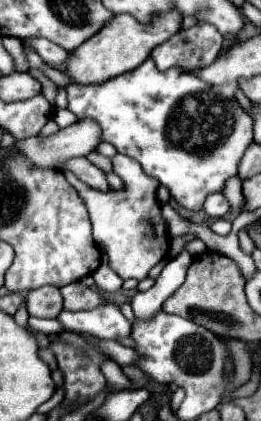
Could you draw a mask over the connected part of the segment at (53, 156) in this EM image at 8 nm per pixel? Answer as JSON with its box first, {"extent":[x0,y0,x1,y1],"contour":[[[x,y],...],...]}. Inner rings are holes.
{"extent":[19,118,101,168],"contour":[[[83,118],[53,136],[31,136],[19,140],[19,150],[39,168],[59,168],[67,158],[87,156],[101,144],[101,126],[97,120]]]}

